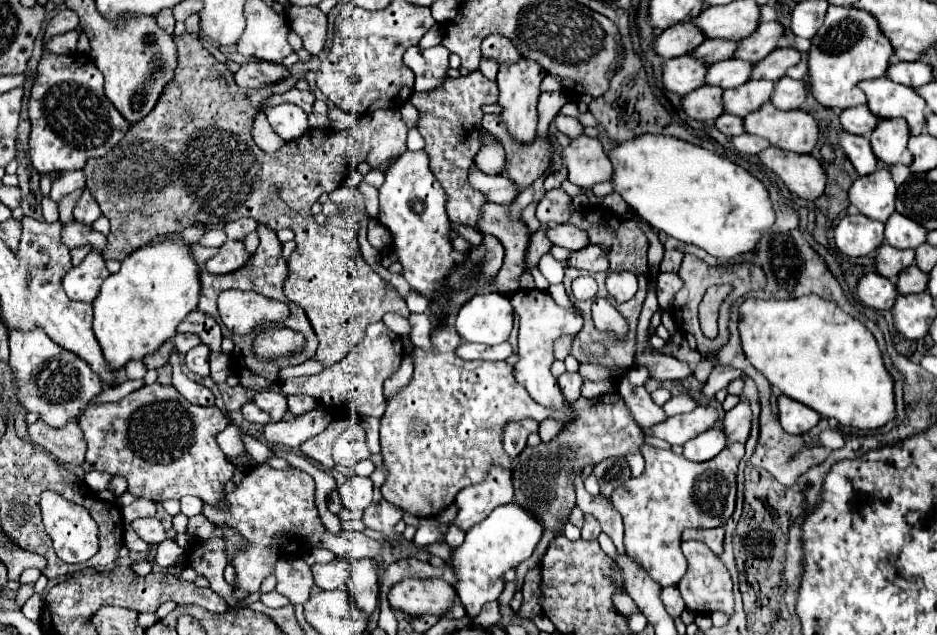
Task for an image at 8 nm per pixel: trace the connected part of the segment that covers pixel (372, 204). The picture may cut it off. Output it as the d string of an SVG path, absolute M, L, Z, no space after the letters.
M367 183L359 185L359 191L365 195L365 203L367 203L367 213L371 219L377 219L379 215L379 197L377 197L377 189L369 187Z

